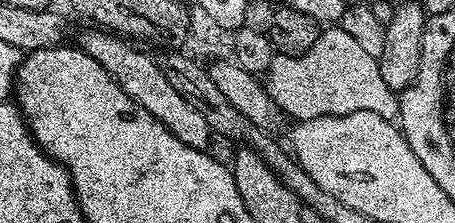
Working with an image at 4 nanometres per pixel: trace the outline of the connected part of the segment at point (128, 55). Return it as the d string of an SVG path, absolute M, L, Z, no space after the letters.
M89 28L82 36L79 46L87 56L99 60L99 64L103 64L103 68L107 68L109 75L117 81L119 88L123 88L123 92L127 92L127 96L131 96L135 104L147 108L147 112L151 112L151 116L155 116L155 120L159 120L159 124L163 124L167 132L171 132L179 140L183 140L183 144L196 150L210 149L211 131L207 120L203 120L202 114L192 104L187 104L187 100L183 100L179 92L175 92L171 80L163 76L156 57L144 54L140 45L104 28Z

